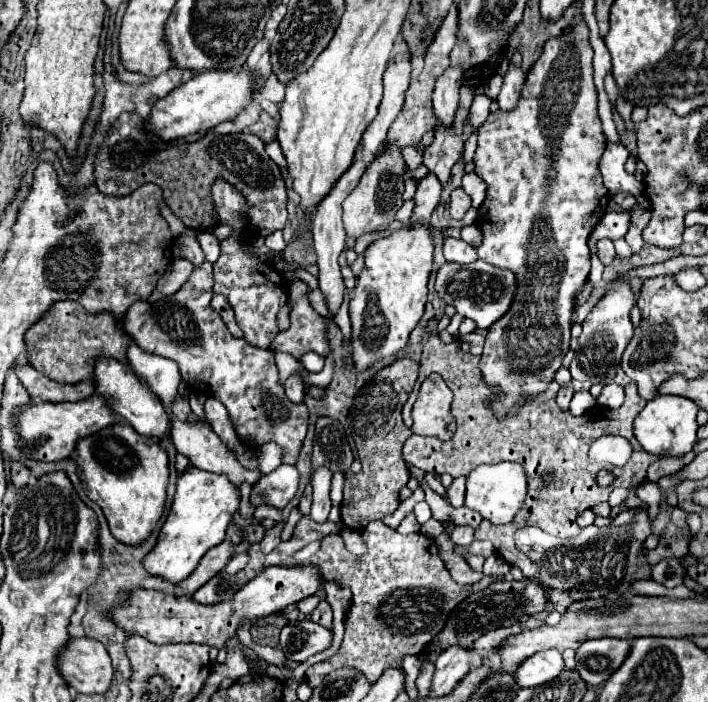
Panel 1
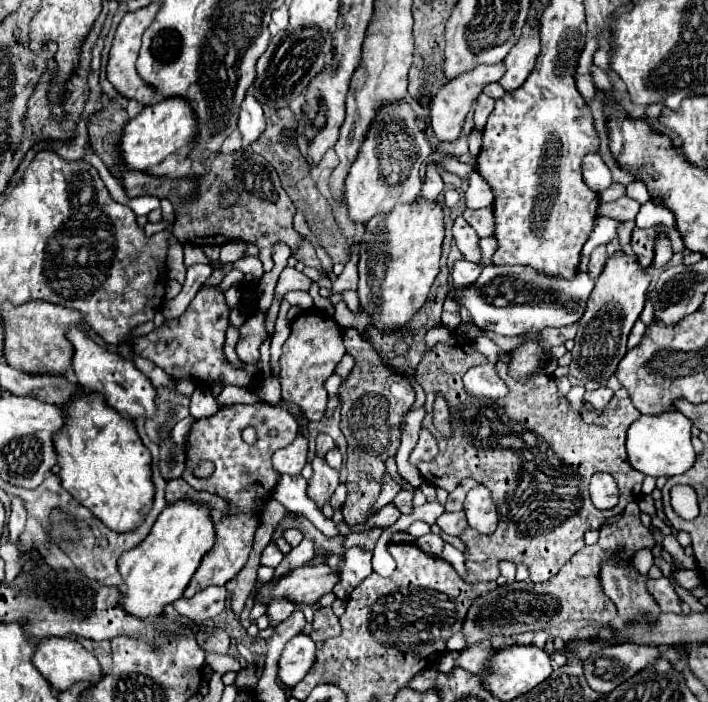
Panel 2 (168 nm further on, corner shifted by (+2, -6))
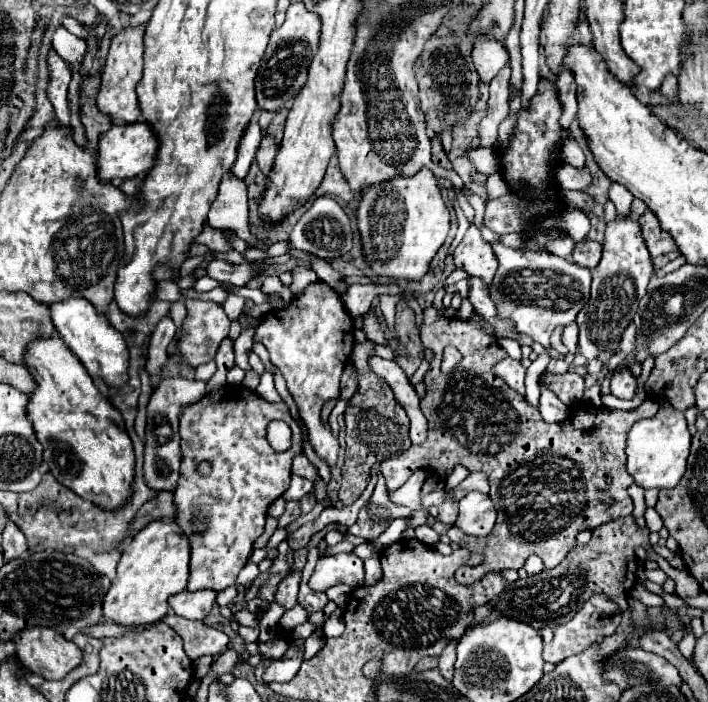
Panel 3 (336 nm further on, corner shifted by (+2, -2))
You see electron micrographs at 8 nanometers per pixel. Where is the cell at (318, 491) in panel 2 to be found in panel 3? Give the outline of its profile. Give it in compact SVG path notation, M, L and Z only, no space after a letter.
M322 281L312 283L288 307L272 309L264 315L254 341L264 343L270 351L270 361L282 371L288 391L298 405L298 413L308 427L310 445L316 455L334 469L338 459L338 439L328 425L320 423L320 409L328 399L338 397L340 375L354 349L354 321L344 309L340 295Z

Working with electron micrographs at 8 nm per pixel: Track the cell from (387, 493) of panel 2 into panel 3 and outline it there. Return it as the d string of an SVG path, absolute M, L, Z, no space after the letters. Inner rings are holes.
M434 307L424 309L422 315L424 321L420 327L420 337L424 347L434 351L430 369L424 375L426 395L420 399L422 413L430 425L426 443L420 447L410 447L408 451L386 461L378 461L372 467L368 487L360 499L354 501L354 505L342 509L326 507L314 521L304 523L294 535L288 537L288 545L294 551L306 547L310 537L322 531L328 523L342 523L348 527L354 525L358 511L372 497L378 475L386 479L386 487L390 491L396 491L404 485L410 473L422 468L436 473L440 479L446 479L456 465L488 475L490 499L498 511L494 531L478 539L478 547L470 547L470 537L460 527L454 525L448 531L448 537L454 543L484 557L480 565L462 567L456 571L454 577L460 585L472 585L490 571L520 569L530 555L538 555L544 565L552 569L576 547L576 535L580 531L592 531L610 519L632 515L634 505L628 495L628 487L634 479L626 471L626 433L636 421L654 417L660 403L646 399L640 407L630 411L580 403L576 413L572 411L572 415L564 421L548 425L540 417L538 409L524 399L524 395L518 395L506 387L504 381L492 373L492 365L506 355L496 345L494 337L486 335L476 323L454 317L438 317ZM446 345L454 345L462 353L462 361L448 375L440 371L442 351ZM606 477L612 477L612 481L608 483ZM598 489L608 489L614 493L616 503L612 505L612 515L610 507L598 501Z

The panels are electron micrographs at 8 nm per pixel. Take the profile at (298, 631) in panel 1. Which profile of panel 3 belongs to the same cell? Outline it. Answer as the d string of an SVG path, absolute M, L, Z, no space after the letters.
M306 621L290 633L286 653L280 659L272 661L270 667L264 671L266 683L270 683L270 681L288 683L294 679L294 675L298 673L298 667L302 665L302 659L304 659L304 641L312 635L312 631L314 631L314 625Z

